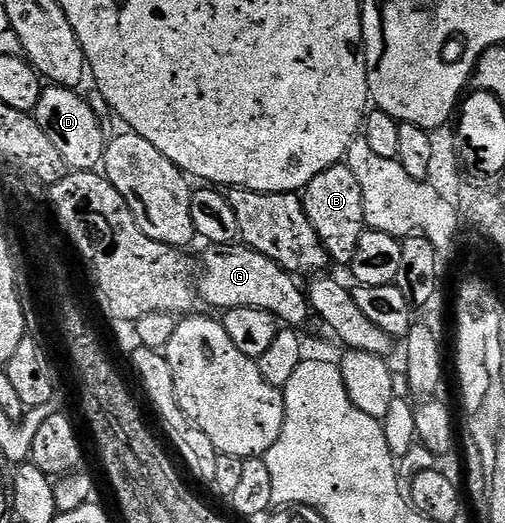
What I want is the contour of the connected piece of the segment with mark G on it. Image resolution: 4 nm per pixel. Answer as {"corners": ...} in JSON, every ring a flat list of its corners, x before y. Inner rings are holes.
{"corners":[[235,245,230,249,215,249,207,259,207,276,203,284,198,284,197,291,203,294,203,299,211,307,248,307,261,309,274,315,280,324,291,329,302,328,302,323,309,316,309,299,298,287,296,276,283,271,276,261,265,257,253,248]]}

